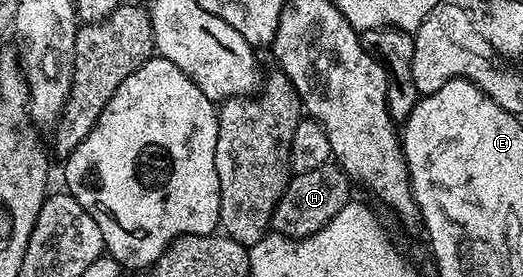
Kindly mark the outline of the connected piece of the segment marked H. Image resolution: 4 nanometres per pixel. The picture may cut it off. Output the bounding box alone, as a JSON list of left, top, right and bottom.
[271,162,351,239]

